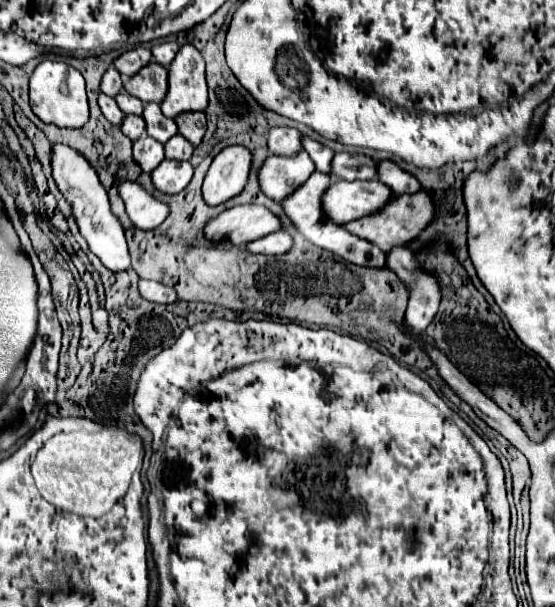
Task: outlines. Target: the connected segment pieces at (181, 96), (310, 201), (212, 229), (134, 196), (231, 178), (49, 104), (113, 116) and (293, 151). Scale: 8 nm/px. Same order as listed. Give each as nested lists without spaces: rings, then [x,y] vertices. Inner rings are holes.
[[[185,44],[169,66],[169,92],[161,102],[161,112],[169,118],[187,110],[207,108],[205,62],[199,50]]]
[[[313,172],[311,178],[293,192],[293,196],[289,196],[287,200],[281,202],[285,214],[291,218],[291,222],[297,226],[297,230],[309,240],[313,242],[315,246],[323,248],[323,250],[329,250],[333,252],[335,256],[341,256],[343,260],[351,262],[351,264],[357,264],[357,266],[369,266],[369,268],[385,268],[385,254],[369,244],[367,240],[361,240],[357,236],[353,236],[351,232],[347,232],[343,226],[331,222],[325,214],[323,214],[323,194],[329,190],[329,184],[331,184],[331,178],[327,174],[321,174],[321,172]]]
[[[255,204],[235,206],[205,224],[205,236],[213,240],[229,238],[237,246],[245,246],[277,230],[281,230],[281,220],[265,206]]]
[[[123,182],[119,194],[127,206],[131,222],[141,230],[153,230],[169,216],[169,206],[155,200],[137,182]]]
[[[227,146],[213,158],[203,182],[203,198],[209,206],[219,206],[245,190],[251,158],[245,146]]]
[[[43,60],[29,82],[29,98],[33,112],[49,124],[61,126],[61,128],[81,128],[89,120],[89,104],[85,94],[85,80],[83,76],[65,62],[55,60]]]
[[[99,94],[99,108],[103,112],[103,116],[111,122],[111,124],[121,124],[123,122],[123,114],[119,110],[119,106],[115,104],[115,98],[109,98],[105,94]]]
[[[273,128],[269,132],[269,152],[275,156],[297,156],[303,150],[303,134],[297,128]]]

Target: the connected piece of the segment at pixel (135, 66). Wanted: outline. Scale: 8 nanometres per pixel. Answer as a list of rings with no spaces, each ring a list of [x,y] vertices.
[[[139,46],[139,48],[133,48],[133,50],[125,52],[125,54],[121,54],[121,56],[113,62],[113,66],[119,70],[119,74],[123,74],[123,76],[133,76],[133,74],[137,74],[143,66],[147,66],[147,64],[151,62],[151,58],[153,58],[153,56],[151,56],[151,50]]]

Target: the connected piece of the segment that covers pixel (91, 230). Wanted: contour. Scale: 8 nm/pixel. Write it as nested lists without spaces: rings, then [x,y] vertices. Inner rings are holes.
[[[53,144],[51,164],[53,164],[53,178],[55,178],[57,186],[59,186],[59,190],[65,194],[65,198],[71,202],[77,224],[79,224],[79,230],[81,230],[83,238],[87,240],[91,252],[111,272],[129,270],[131,268],[131,256],[129,256],[129,250],[127,250],[123,226],[113,216],[111,208],[109,208],[107,192],[105,192],[103,184],[99,182],[99,176],[95,172],[95,168],[77,150],[73,150],[69,146],[63,146],[63,144]]]

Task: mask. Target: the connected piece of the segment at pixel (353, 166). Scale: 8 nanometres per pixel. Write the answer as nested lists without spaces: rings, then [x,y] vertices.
[[[335,154],[333,176],[341,180],[373,180],[377,178],[377,162],[363,154]]]

